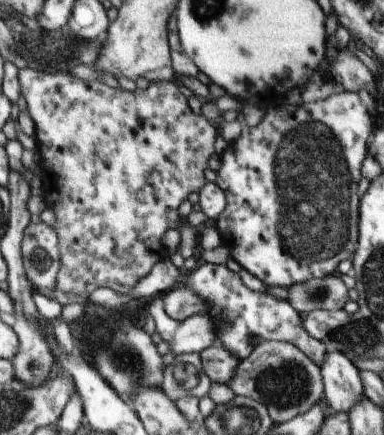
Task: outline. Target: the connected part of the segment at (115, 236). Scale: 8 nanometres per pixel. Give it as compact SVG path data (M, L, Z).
M24 68L19 70L18 79L21 85L21 93L27 101L27 110L35 123L36 151L46 163L48 198L46 205L54 211L56 222L52 226L59 239L60 269L58 270L55 289L64 293L89 296L98 287L108 287L116 294L128 295L134 286L146 277L151 269L160 261L158 253L162 251L162 237L168 229L178 229L182 219L178 213L178 207L184 199L194 192L200 192L206 186L204 171L208 167L208 159L214 153L214 143L218 131L208 123L204 114L194 113L189 105L189 100L178 89L178 82L160 80L149 83L145 89L137 88L135 91L110 87L99 80L84 81L68 73L40 72L39 70Z

